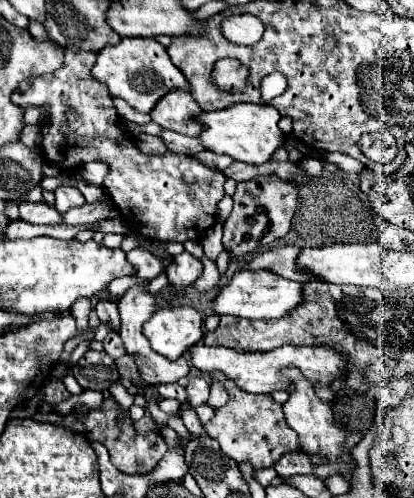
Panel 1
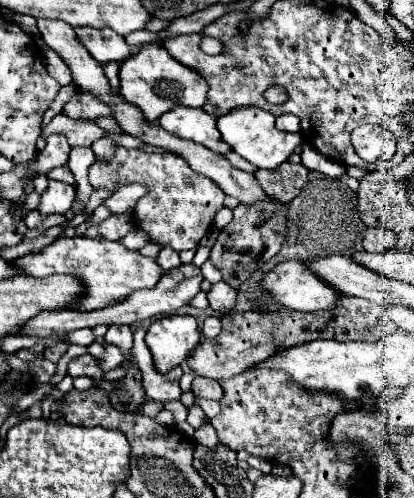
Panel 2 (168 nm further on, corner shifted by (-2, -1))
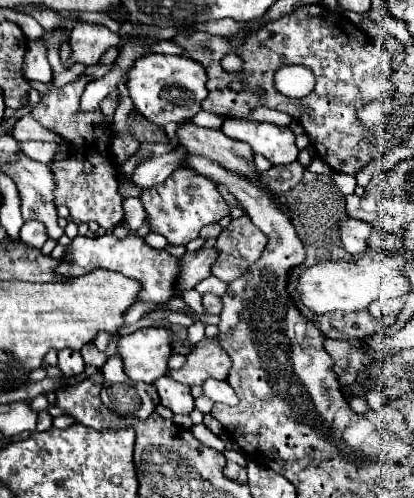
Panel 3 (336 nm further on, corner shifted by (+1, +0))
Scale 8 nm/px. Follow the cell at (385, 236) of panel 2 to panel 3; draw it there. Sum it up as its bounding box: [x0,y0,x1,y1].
[342,218,374,256]

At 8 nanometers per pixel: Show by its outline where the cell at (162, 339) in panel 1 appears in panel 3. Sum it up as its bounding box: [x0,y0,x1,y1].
[118,326,174,384]

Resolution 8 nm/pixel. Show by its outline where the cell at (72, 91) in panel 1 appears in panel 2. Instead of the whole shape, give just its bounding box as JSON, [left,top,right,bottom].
[88,146,225,251]

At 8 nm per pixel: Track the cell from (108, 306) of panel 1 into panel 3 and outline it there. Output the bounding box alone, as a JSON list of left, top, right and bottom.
[100,354,158,420]

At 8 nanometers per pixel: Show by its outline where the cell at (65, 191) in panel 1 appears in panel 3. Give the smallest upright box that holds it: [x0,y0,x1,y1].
[4,158,64,240]

